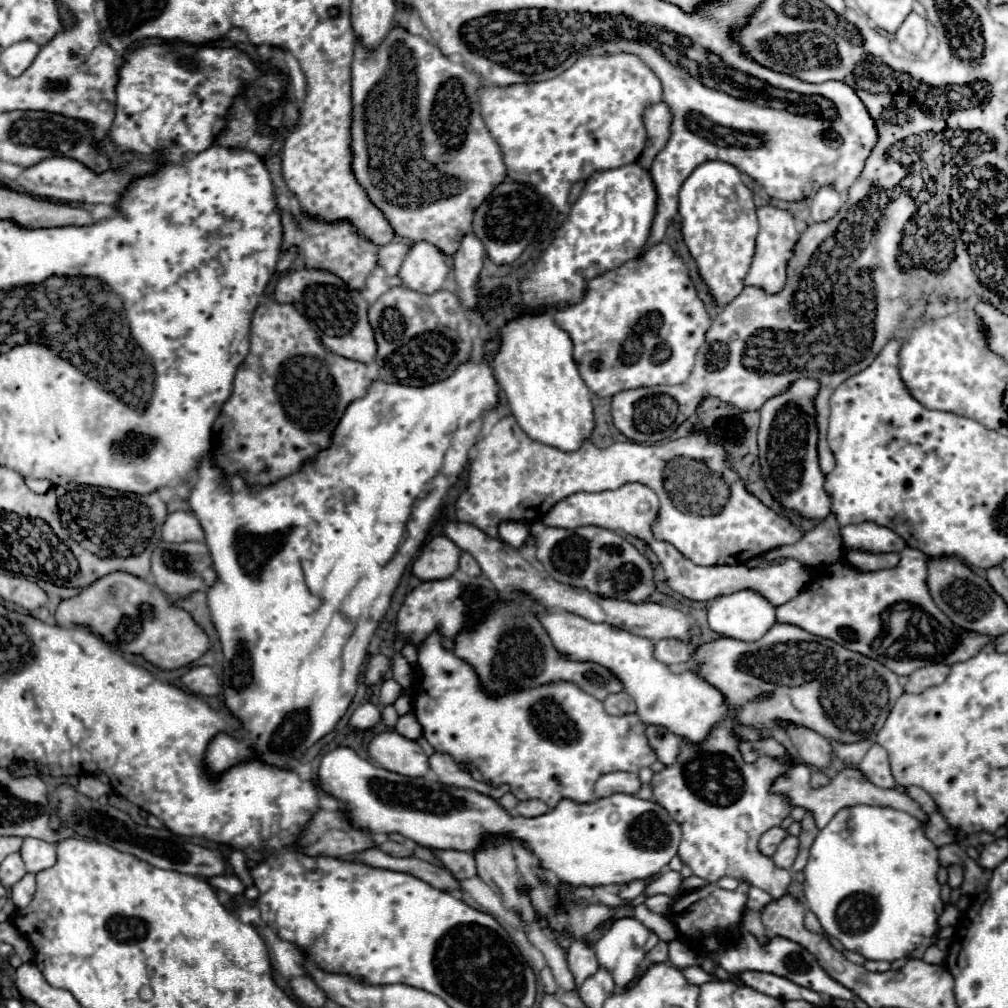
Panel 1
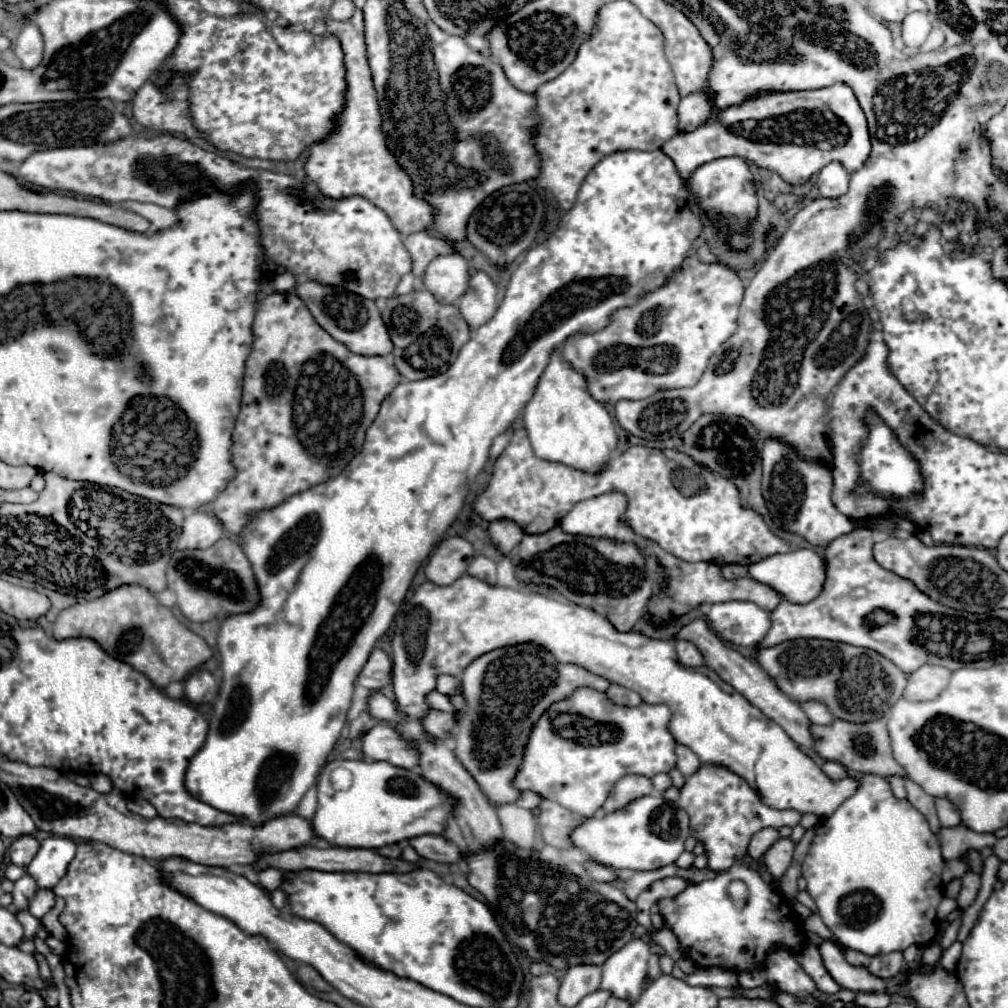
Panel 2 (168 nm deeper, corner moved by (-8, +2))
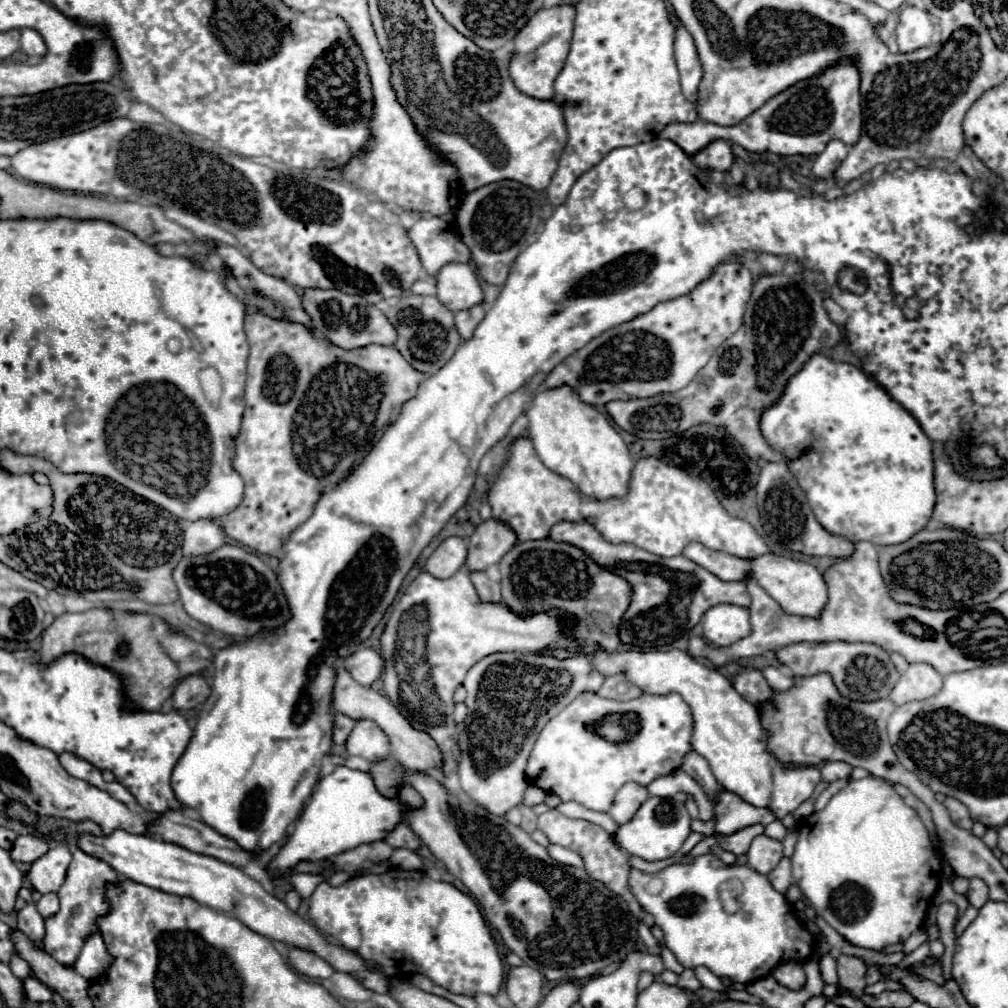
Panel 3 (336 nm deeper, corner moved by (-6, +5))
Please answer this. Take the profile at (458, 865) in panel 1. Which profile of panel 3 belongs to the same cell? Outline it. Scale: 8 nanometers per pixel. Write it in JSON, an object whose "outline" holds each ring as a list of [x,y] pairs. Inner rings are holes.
{"outline":[[[400,823],[388,837],[386,841],[392,845],[392,847],[404,847],[404,849],[412,849],[412,851],[418,851],[422,847],[422,841],[420,837],[410,829],[408,823]]]}

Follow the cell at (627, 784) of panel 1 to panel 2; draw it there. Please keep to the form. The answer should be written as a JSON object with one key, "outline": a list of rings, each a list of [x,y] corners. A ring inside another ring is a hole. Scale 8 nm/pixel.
{"outline":[[[624,776],[616,782],[614,790],[610,792],[606,804],[602,806],[604,812],[616,812],[618,808],[624,808],[626,804],[630,804],[630,800],[636,800],[638,796],[648,796],[654,792],[652,780],[646,776]]]}

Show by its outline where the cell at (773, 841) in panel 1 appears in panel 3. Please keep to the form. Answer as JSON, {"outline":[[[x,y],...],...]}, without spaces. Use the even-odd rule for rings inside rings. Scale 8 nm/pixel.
{"outline":[[[750,825],[748,829],[742,829],[740,833],[734,833],[728,837],[718,837],[718,843],[720,843],[722,851],[732,851],[734,855],[744,855],[750,849],[752,839],[762,833],[764,833],[764,825]]]}

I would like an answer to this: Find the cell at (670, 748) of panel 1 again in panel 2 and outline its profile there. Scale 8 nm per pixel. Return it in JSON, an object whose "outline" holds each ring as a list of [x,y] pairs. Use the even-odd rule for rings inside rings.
{"outline":[[[676,746],[676,756],[678,756],[676,768],[678,768],[684,776],[692,776],[692,774],[702,766],[702,762],[698,760],[698,756],[696,756],[690,748],[686,748],[686,746]]]}

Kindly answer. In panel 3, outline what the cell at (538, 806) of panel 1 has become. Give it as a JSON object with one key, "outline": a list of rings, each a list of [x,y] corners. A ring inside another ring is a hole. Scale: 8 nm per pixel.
{"outline":[[[550,809],[550,811],[546,811],[538,817],[538,829],[550,839],[550,843],[556,843],[556,845],[562,845],[566,849],[572,849],[572,851],[580,853],[584,863],[586,863],[586,871],[592,873],[592,877],[596,877],[596,881],[608,885],[608,889],[612,889],[616,895],[624,897],[624,901],[628,901],[630,913],[638,921],[642,921],[644,911],[642,911],[640,903],[636,901],[636,897],[634,897],[634,893],[630,891],[630,885],[628,885],[630,871],[632,871],[628,855],[620,853],[620,849],[616,849],[612,845],[610,835],[602,827],[598,827],[594,823],[588,823],[588,821],[582,821],[582,819],[570,819],[566,815],[562,815],[558,809]]]}

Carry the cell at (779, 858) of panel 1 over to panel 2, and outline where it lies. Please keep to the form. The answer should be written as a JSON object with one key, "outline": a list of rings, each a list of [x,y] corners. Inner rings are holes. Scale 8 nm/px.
{"outline":[[[778,838],[768,850],[766,856],[762,856],[762,862],[766,866],[766,870],[772,874],[772,878],[782,878],[782,874],[786,872],[786,868],[792,862],[792,854],[794,854],[794,842],[790,838]]]}

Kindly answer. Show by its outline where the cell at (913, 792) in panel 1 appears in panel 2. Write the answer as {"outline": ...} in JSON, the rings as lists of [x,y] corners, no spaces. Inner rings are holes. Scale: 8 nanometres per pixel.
{"outline":[[[938,798],[938,800],[936,800],[936,810],[938,810],[940,824],[942,824],[944,828],[962,826],[962,816],[960,816],[958,808],[954,808],[954,804],[950,804],[950,800]]]}

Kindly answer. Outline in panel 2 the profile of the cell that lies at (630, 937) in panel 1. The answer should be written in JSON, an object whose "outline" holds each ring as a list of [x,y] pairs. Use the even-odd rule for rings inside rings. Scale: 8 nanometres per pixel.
{"outline":[[[642,940],[628,942],[622,950],[612,954],[602,964],[600,988],[606,988],[614,998],[636,1004],[646,988],[646,964],[650,958],[650,946]]]}

